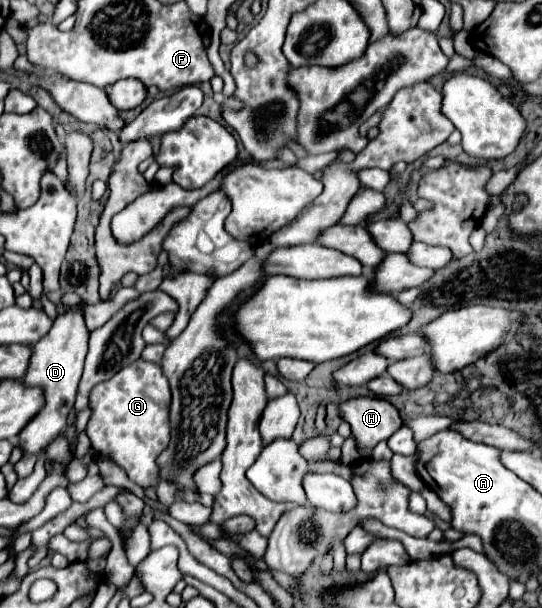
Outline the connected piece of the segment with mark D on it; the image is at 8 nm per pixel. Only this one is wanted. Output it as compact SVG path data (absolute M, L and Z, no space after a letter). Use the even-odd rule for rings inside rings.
M67 310L67 314L57 316L53 322L53 328L47 336L43 336L33 346L33 356L27 368L27 374L23 378L25 386L37 386L45 394L45 406L29 420L29 424L19 432L17 448L23 450L25 456L35 456L47 450L47 446L59 438L63 428L67 426L67 416L75 402L75 390L79 384L79 378L83 374L83 360L87 354L87 338L89 330L83 322L83 314L79 310Z

